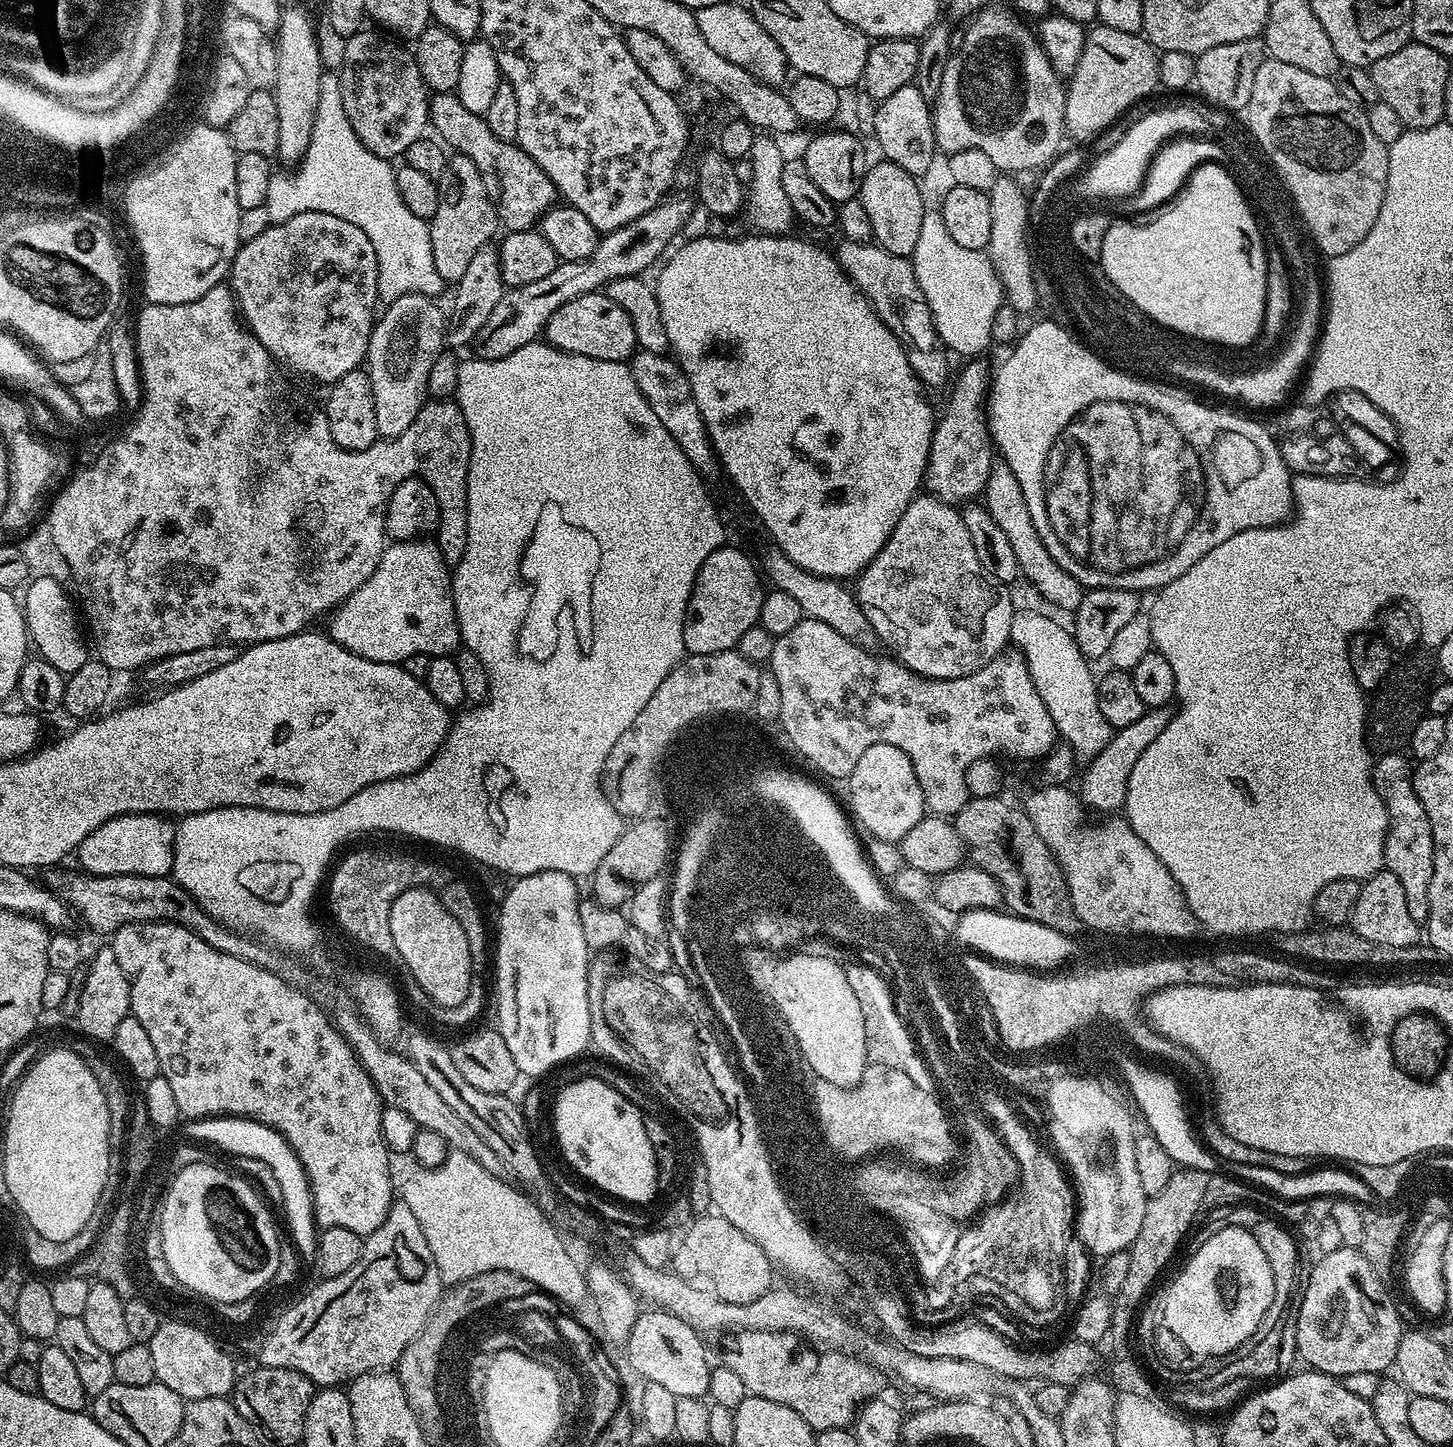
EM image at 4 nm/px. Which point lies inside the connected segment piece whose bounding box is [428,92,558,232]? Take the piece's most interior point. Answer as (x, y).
(522, 193)

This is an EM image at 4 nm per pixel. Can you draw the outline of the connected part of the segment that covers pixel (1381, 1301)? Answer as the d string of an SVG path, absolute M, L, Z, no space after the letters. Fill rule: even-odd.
M1343 1247L1325 1252L1319 1258L1321 1260L1313 1266L1308 1276L1300 1309L1296 1312L1296 1348L1301 1358L1308 1363L1305 1365L1309 1369L1337 1378L1366 1371L1383 1374L1387 1368L1391 1369L1395 1365L1406 1331L1406 1325L1395 1309L1396 1300L1388 1293L1389 1285L1380 1280L1360 1250Z

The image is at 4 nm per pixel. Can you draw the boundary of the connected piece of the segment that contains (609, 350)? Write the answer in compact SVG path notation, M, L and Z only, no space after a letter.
M603 291L587 292L562 306L548 320L547 343L570 354L582 354L595 360L631 361L637 351L636 331L630 316L618 302L614 302Z

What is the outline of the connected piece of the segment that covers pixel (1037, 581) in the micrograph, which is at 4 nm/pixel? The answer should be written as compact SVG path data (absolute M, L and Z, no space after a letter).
M1003 462L993 463L992 473L986 482L982 493L982 503L988 509L990 518L998 522L998 527L1006 533L1010 541L1010 550L1014 550L1014 558L1020 567L1019 575L1025 576L1030 583L1036 587L1036 592L1048 604L1068 614L1075 613L1076 608L1082 602L1085 594L1085 587L1079 584L1046 550L1042 538L1038 538L1038 530L1034 526L1034 518L1030 518L1030 510L1026 506L1026 498L1022 494L1022 486L1018 486L1018 478L1010 470L1010 466Z

